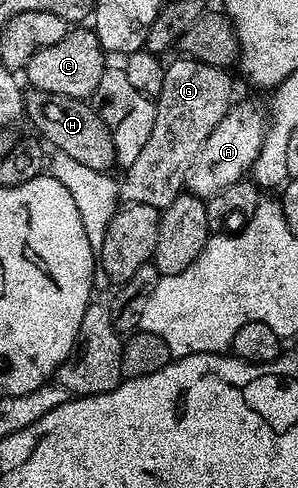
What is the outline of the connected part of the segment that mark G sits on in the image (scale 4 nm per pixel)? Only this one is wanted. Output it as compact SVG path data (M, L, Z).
M185 55L177 59L179 61L166 65L164 87L156 98L158 110L156 123L152 123L152 135L148 135L148 143L144 143L138 158L125 166L123 173L126 174L120 177L123 202L151 205L159 211L167 209L185 190L188 167L192 167L200 147L204 147L204 139L212 135L216 123L220 123L230 110L230 96L234 93L231 74L227 70L194 61Z

